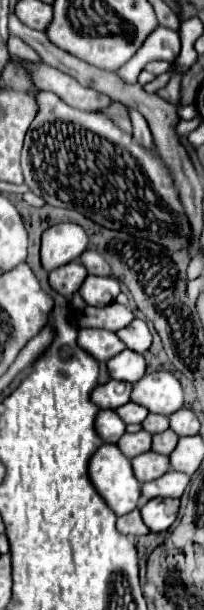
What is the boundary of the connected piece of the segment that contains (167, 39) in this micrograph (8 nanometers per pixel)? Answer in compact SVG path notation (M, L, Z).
M157 27L147 41L143 43L143 47L139 49L139 53L135 53L135 57L123 65L117 75L123 79L123 83L137 83L137 75L143 71L143 67L151 61L169 61L173 63L175 57L179 55L181 49L181 41L179 41L179 33L167 27Z

